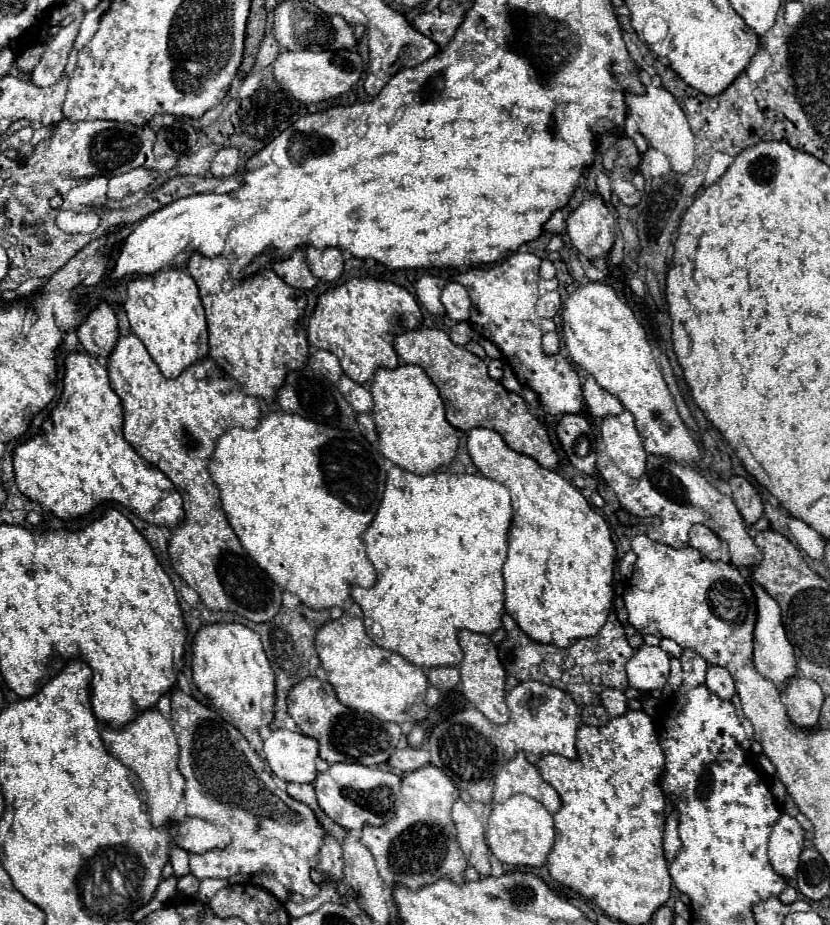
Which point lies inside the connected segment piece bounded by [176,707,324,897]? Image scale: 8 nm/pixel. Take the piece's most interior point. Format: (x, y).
(227, 783)

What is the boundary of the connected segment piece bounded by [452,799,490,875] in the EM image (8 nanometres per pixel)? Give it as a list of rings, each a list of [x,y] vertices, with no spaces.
[[[458,799],[452,807],[452,819],[458,831],[458,843],[464,851],[466,861],[480,873],[490,873],[490,849],[484,837],[484,819],[476,815],[462,799]]]

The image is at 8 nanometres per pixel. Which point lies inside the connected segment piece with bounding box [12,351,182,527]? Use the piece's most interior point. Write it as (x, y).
(81, 458)

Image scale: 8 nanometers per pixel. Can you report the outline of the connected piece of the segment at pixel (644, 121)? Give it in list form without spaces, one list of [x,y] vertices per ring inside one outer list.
[[[639,69],[638,76],[641,83],[646,87],[644,95],[626,95],[626,103],[630,107],[630,115],[638,123],[638,131],[646,137],[652,149],[662,151],[668,155],[668,161],[674,171],[678,173],[688,173],[694,167],[694,149],[696,149],[696,135],[692,133],[686,113],[682,111],[680,103],[674,99],[672,93],[668,93],[662,87],[654,87],[650,83],[650,75]]]

